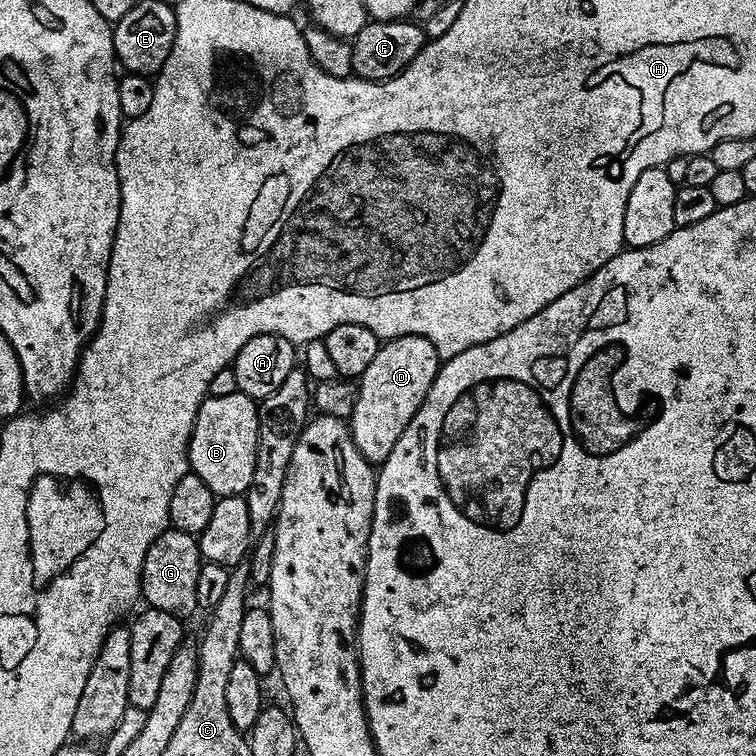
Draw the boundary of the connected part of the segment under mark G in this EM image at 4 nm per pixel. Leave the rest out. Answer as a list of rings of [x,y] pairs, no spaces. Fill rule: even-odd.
[[[169,527],[158,538],[154,538],[150,550],[146,550],[146,562],[142,562],[140,575],[140,595],[143,603],[149,608],[166,610],[166,614],[174,614],[181,618],[187,618],[191,612],[195,613],[198,570],[201,563],[199,539]]]

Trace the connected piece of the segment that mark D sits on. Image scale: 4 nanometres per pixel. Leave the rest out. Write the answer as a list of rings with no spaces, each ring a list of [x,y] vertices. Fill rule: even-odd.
[[[399,336],[381,343],[370,366],[358,377],[357,400],[350,417],[352,442],[369,464],[383,464],[390,450],[394,450],[394,442],[402,438],[402,430],[424,405],[441,363],[438,350],[421,336]]]

